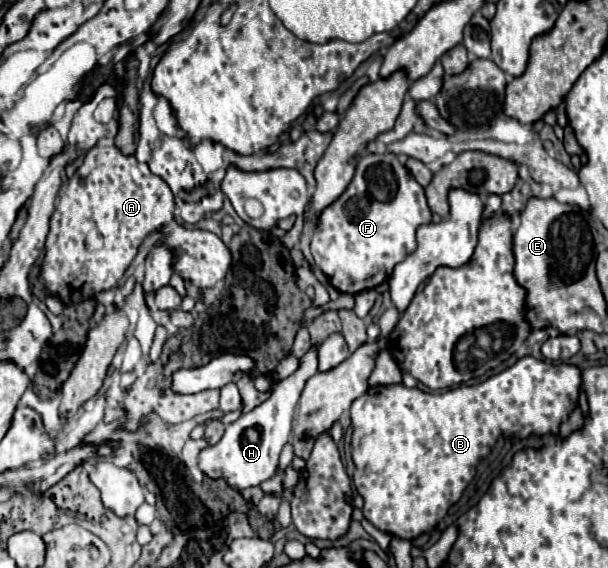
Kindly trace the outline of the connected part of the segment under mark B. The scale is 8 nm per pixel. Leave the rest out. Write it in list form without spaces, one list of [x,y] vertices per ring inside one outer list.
[[[522,357],[512,367],[478,385],[460,385],[444,393],[424,393],[406,385],[376,385],[358,397],[350,407],[352,427],[351,455],[356,471],[352,482],[364,499],[364,517],[380,531],[416,539],[432,531],[462,497],[466,485],[474,479],[480,459],[486,457],[500,434],[517,439],[530,435],[558,435],[560,423],[568,419],[578,403],[582,373],[576,365],[554,365],[550,361]]]

